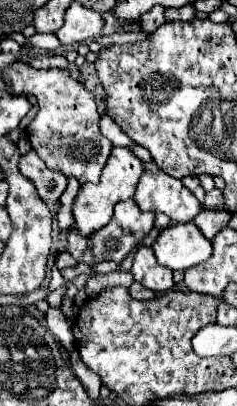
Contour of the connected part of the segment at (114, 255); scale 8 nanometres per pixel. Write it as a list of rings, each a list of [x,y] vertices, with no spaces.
[[[133,199],[115,205],[113,219],[93,235],[93,253],[99,261],[123,261],[153,229],[155,213],[141,211]]]

